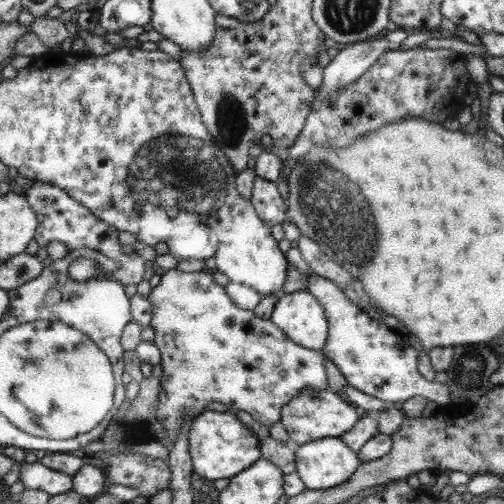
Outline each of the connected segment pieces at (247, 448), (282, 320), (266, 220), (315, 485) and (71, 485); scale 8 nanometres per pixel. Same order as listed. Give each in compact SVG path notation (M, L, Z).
M205 410L195 416L190 432L190 458L193 460L193 476L203 482L235 477L243 470L250 469L261 457L261 440L250 427L226 411Z
M309 291L280 294L268 318L292 343L320 351L328 337L323 306Z
M256 176L252 184L249 202L254 206L257 216L268 227L286 220L286 205L277 191L276 183Z
M339 437L307 442L299 445L295 450L294 472L307 490L334 489L348 481L357 467L359 467L359 460L355 456L355 451L351 451Z
M39 461L32 464L20 464L19 480L25 489L41 490L51 494L51 497L58 496L75 488L74 478L62 471L52 470L45 467Z

